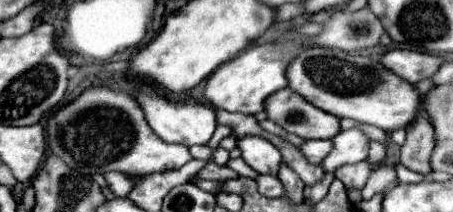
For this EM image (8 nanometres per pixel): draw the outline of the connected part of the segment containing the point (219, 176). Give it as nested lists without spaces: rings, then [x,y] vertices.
[[[214,161],[207,163],[207,165],[194,177],[191,182],[195,183],[198,180],[227,180],[238,178],[239,175],[227,166],[219,166]]]

